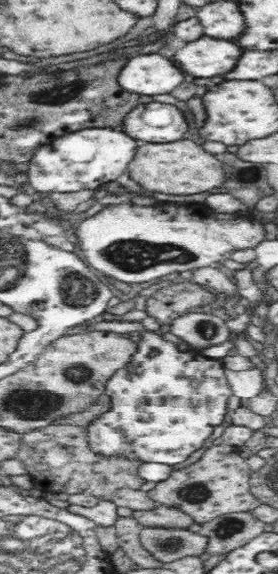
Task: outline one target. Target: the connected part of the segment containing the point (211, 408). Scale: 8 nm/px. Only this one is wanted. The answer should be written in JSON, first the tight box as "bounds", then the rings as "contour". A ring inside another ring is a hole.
{"bounds":[98,330,231,466],"contour":[[[144,330],[140,333],[134,356],[148,356],[156,348],[160,354],[146,360],[146,368],[140,374],[128,372],[126,367],[116,369],[106,381],[103,393],[110,398],[110,410],[98,416],[100,424],[112,426],[122,438],[136,440],[136,446],[116,450],[118,455],[132,457],[129,452],[136,450],[136,456],[143,463],[155,462],[174,466],[192,452],[196,452],[214,428],[222,425],[227,414],[227,402],[231,390],[229,374],[218,359],[210,359],[198,350],[178,350],[176,343],[164,339],[162,333]]]}

